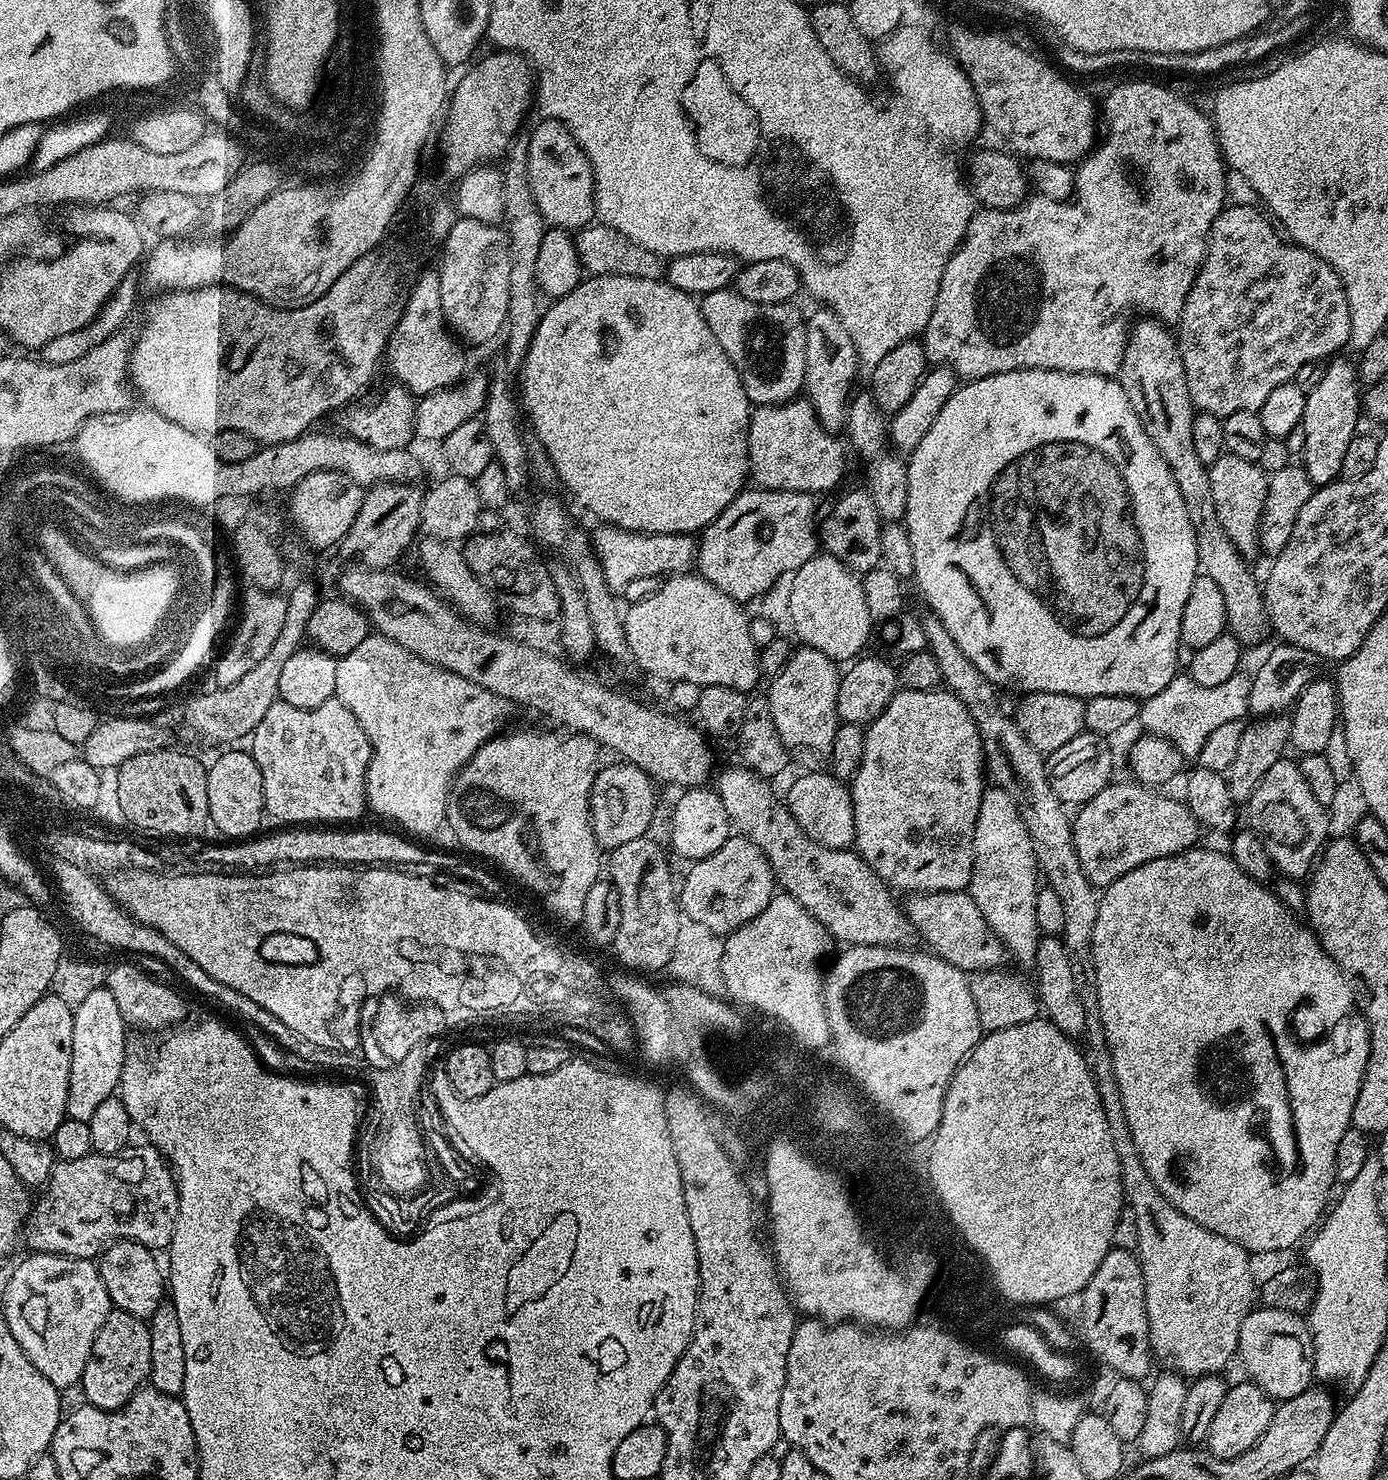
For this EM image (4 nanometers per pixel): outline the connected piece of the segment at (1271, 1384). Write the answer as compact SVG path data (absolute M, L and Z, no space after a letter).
M1263 1306L1253 1307L1241 1324L1237 1346L1238 1360L1244 1363L1248 1371L1247 1379L1257 1384L1272 1401L1289 1400L1313 1387L1316 1355L1312 1349L1312 1329L1303 1315Z

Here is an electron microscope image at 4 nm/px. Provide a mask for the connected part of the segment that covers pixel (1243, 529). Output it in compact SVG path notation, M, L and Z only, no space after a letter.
M1227 454L1208 465L1210 487L1214 494L1214 506L1218 510L1218 522L1230 538L1240 555L1252 558L1260 552L1260 519L1266 506L1268 476L1259 463L1246 458L1234 458Z

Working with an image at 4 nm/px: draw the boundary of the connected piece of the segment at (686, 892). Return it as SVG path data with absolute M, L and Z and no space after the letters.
M739 834L729 836L728 841L720 849L714 850L714 854L710 854L710 858L702 858L701 860L695 861L689 868L692 869L685 874L684 880L682 876L682 883L678 888L678 899L683 915L694 922L702 923L706 926L706 929L717 934L732 932L734 929L742 927L746 922L750 922L758 914L762 914L762 910L766 910L766 906L772 901L773 895L778 888L775 878L772 877L770 862L766 862L766 854L762 854L762 850L758 850L758 846L754 846L754 842L750 842L746 837Z

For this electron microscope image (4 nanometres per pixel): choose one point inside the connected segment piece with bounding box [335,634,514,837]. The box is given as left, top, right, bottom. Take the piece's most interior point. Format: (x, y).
(423, 722)

